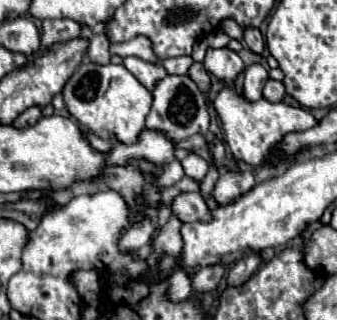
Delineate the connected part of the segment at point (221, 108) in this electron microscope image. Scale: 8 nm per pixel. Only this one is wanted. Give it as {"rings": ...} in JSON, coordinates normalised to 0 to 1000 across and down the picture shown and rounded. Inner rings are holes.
{"rings":[[[668,263],[662,281],[644,294],[644,306],[632,313],[638,350],[656,369],[656,394],[662,394],[662,419],[668,419],[668,444],[685,469],[685,481],[721,506],[721,513],[745,513],[757,519],[780,519],[786,500],[798,488],[810,488],[810,456],[852,419],[852,413],[899,413],[917,406],[941,388],[941,369],[911,350],[905,338],[869,338],[858,325],[834,319],[798,319],[786,306],[745,319],[721,300],[721,288],[709,288],[691,263]]]}

